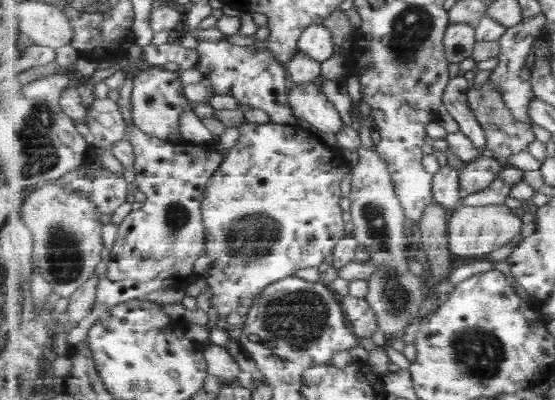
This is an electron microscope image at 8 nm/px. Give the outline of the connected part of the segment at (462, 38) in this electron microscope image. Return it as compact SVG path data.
M450 24L445 37L446 56L450 62L462 62L473 56L477 44L475 29L468 24Z

